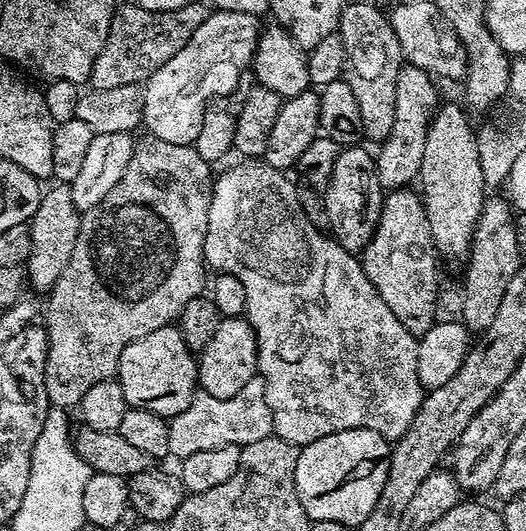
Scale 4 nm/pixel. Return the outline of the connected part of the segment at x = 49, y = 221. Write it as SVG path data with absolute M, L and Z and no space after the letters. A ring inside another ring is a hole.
M51 184L42 191L36 214L30 218L31 247L25 263L25 278L35 292L50 292L65 272L65 264L77 244L81 211L73 204L70 185Z

